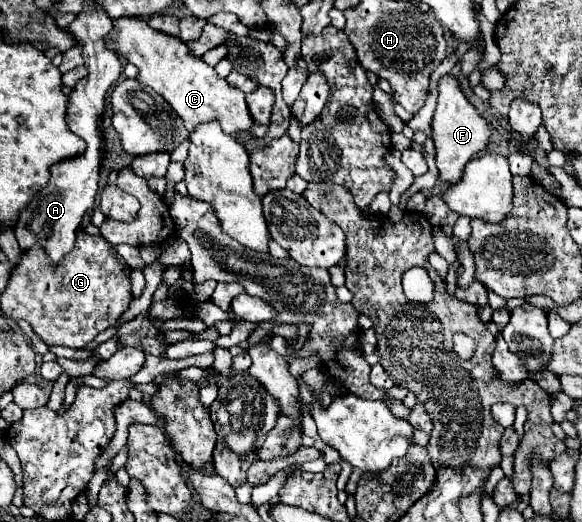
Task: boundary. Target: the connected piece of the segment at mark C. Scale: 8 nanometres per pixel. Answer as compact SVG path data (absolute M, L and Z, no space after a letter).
M119 19L115 21L115 29L109 35L109 41L109 47L117 55L139 67L139 81L155 89L173 107L173 111L183 119L187 133L195 131L199 123L219 121L223 133L239 139L239 143L245 145L255 139L251 133L255 121L251 119L243 91L221 79L213 67L201 61L201 57L193 57L181 39L159 33L141 19Z

